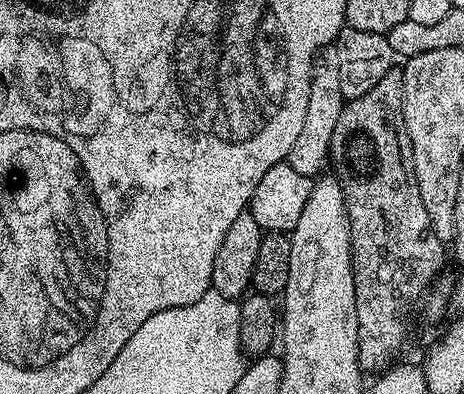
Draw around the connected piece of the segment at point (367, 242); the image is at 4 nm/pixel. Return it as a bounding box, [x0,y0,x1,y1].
[329,69,445,373]

